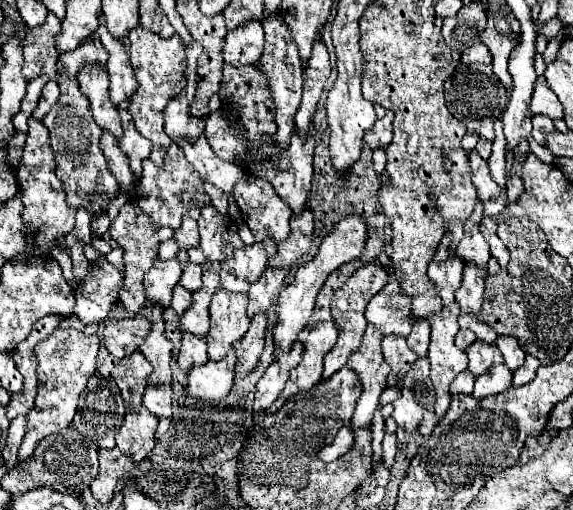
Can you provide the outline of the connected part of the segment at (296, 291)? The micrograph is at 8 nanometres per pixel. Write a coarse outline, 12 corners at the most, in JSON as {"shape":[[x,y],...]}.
{"shape":[[342,218],[280,292],[274,356],[290,352],[326,278],[360,258],[368,226]]}

